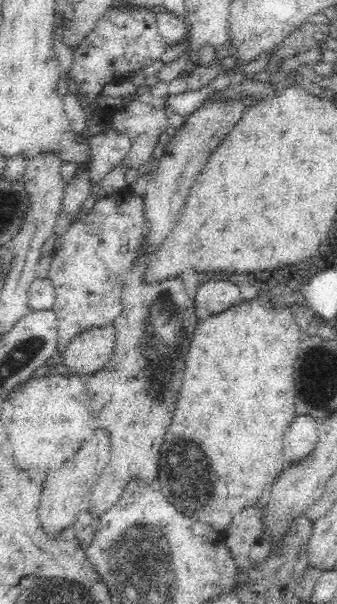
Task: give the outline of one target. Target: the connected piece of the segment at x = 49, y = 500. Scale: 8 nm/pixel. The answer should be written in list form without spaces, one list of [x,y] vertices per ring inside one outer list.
[[[96,430],[90,440],[80,446],[80,450],[74,454],[70,462],[66,462],[62,468],[54,470],[48,474],[44,490],[42,490],[42,500],[40,500],[39,517],[44,524],[44,530],[48,535],[57,535],[61,530],[72,527],[78,516],[78,510],[88,504],[84,502],[84,496],[90,494],[90,484],[96,482],[100,474],[107,468],[110,458],[110,438],[106,430]]]

